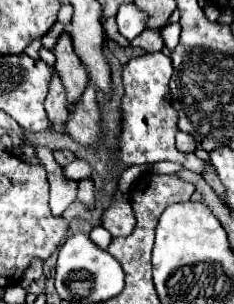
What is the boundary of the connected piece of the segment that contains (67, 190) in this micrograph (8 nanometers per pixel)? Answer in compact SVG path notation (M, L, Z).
M36 147L36 155L44 163L48 171L48 183L50 183L50 209L52 215L62 215L68 205L76 199L76 187L78 181L70 181L62 175L62 167L54 161L52 151L48 147Z

